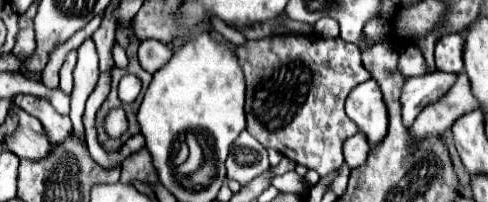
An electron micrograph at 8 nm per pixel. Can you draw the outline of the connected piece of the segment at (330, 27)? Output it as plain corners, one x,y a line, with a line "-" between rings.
321,18
315,26
313,26
315,34
323,36
323,38
337,38
339,36
339,24
331,18

